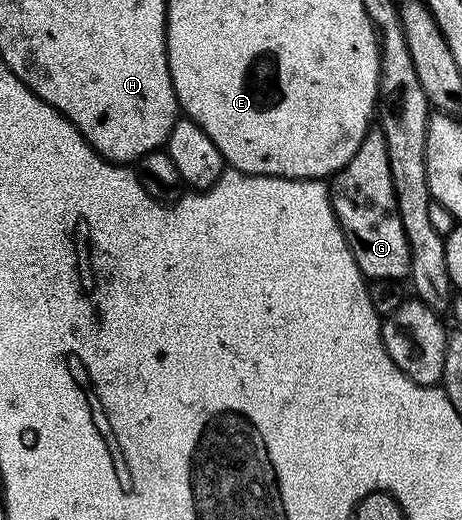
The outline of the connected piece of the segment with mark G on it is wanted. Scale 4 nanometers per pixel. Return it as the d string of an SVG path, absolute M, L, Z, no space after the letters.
M368 131L361 146L357 146L357 154L353 154L342 170L335 173L329 191L331 209L364 277L368 281L402 281L411 270L410 248L402 228L401 214L398 213L386 139L381 131Z

